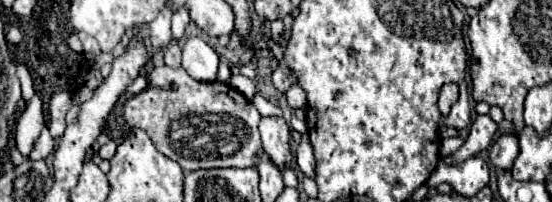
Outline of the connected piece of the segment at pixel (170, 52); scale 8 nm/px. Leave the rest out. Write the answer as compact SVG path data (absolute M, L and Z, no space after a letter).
M171 43L171 45L167 45L165 49L163 49L163 53L165 53L165 63L169 65L169 67L181 67L181 47L177 45L177 43Z

